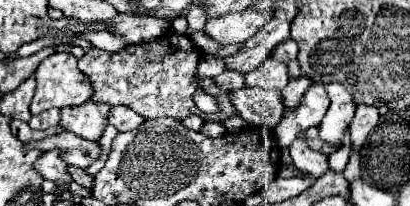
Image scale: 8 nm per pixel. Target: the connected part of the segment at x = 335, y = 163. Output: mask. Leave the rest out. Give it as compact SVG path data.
M347 128L344 135L342 149L328 156L329 168L336 172L343 172L350 157L350 131Z

